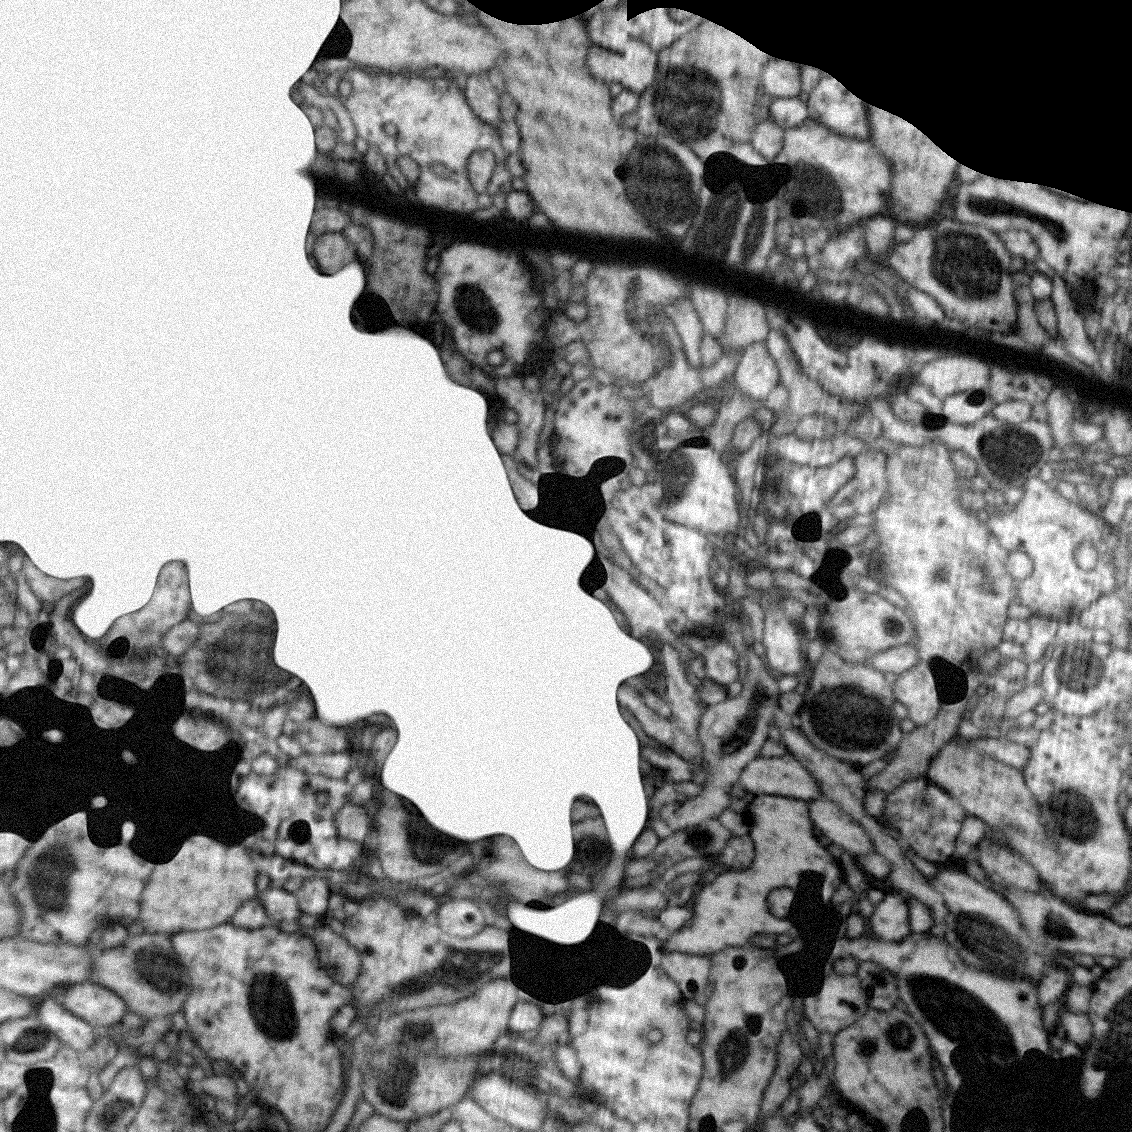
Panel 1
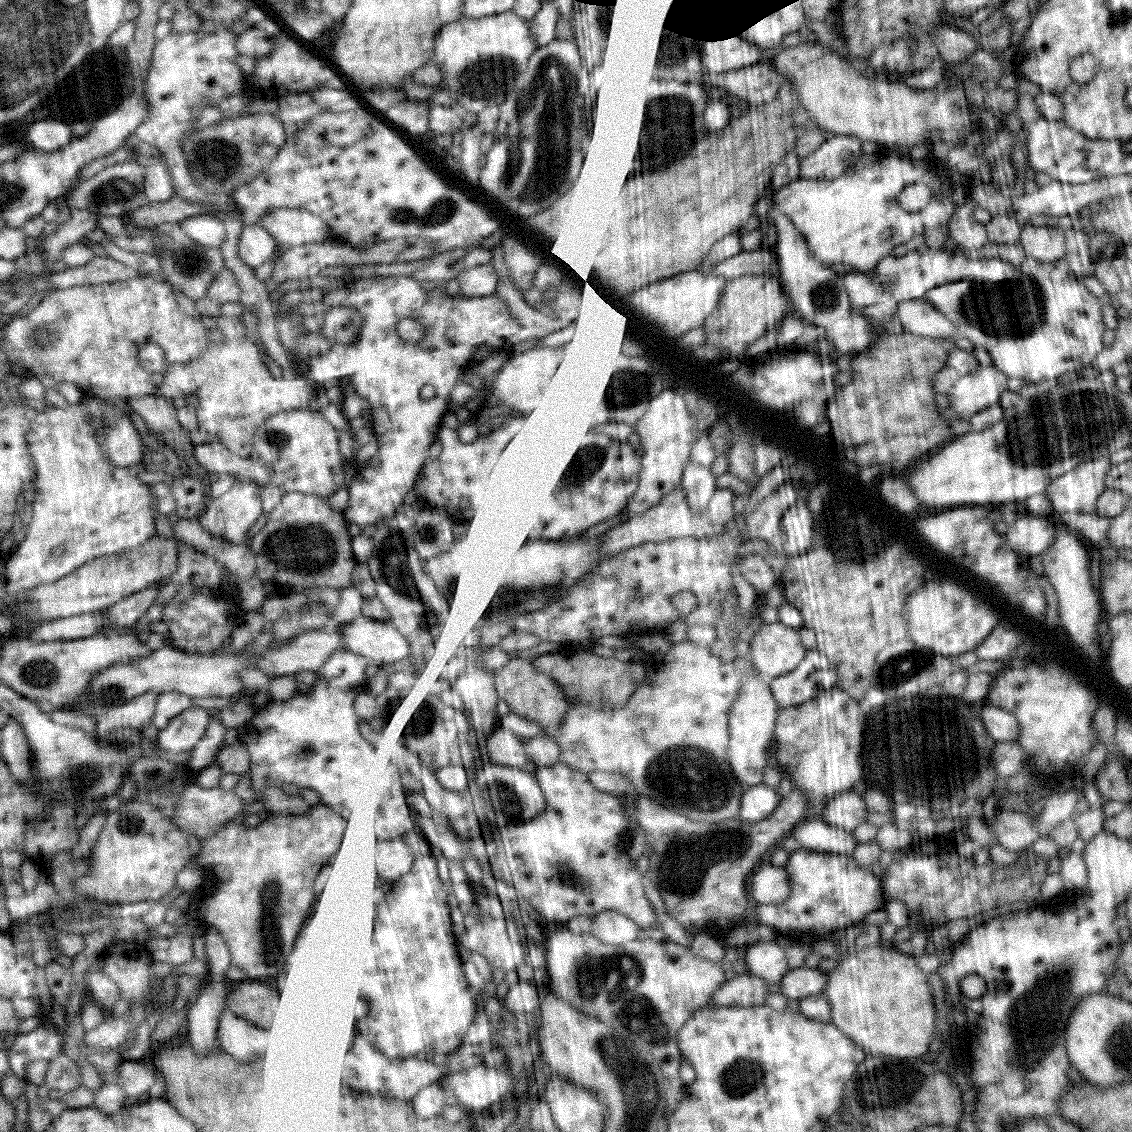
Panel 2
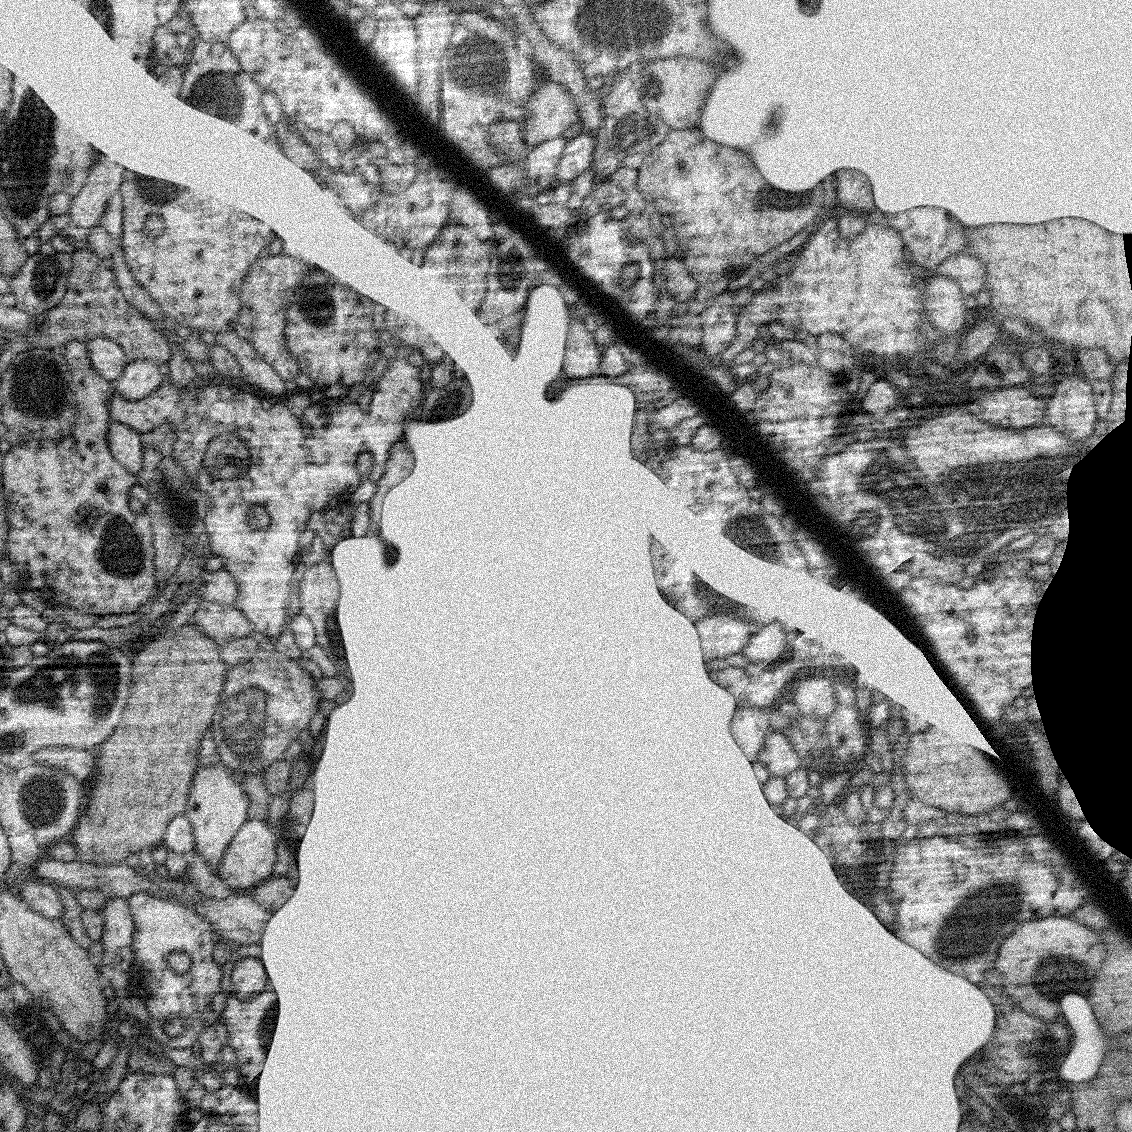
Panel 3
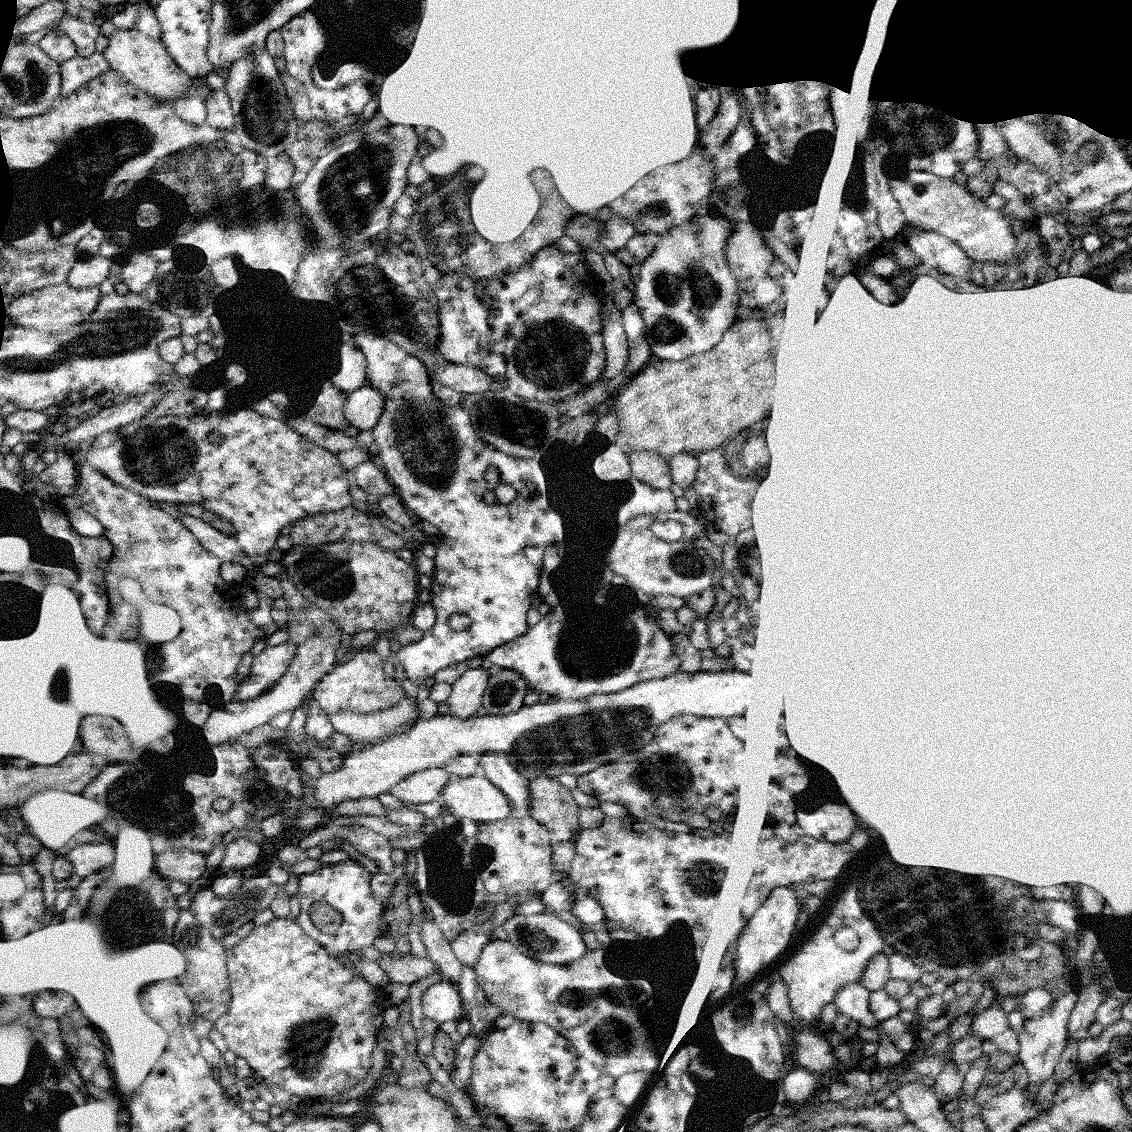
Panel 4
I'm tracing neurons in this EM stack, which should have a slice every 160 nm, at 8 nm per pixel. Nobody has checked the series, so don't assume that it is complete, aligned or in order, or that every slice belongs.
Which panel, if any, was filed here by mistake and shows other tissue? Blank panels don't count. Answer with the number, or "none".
none

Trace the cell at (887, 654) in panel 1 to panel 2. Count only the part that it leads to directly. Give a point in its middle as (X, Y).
(214, 458)

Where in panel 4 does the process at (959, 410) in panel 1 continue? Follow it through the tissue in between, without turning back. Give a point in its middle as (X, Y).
(364, 408)

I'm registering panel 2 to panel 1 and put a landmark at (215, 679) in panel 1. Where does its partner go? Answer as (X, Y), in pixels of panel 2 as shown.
(946, 787)

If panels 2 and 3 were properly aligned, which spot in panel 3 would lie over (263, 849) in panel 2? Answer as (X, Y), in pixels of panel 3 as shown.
(705, 211)

